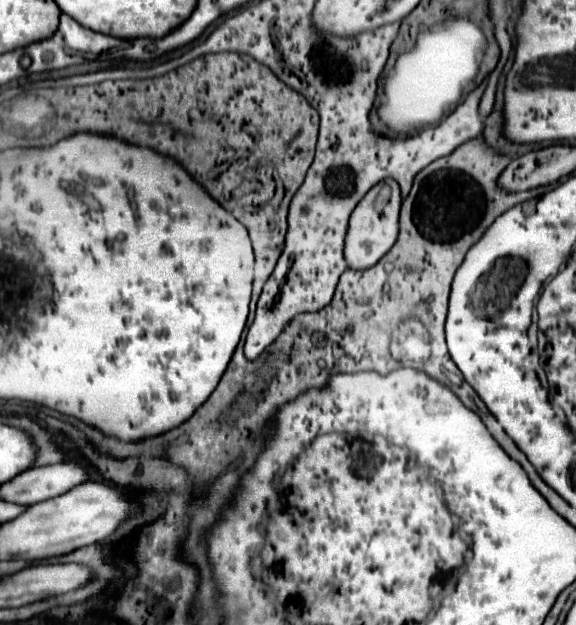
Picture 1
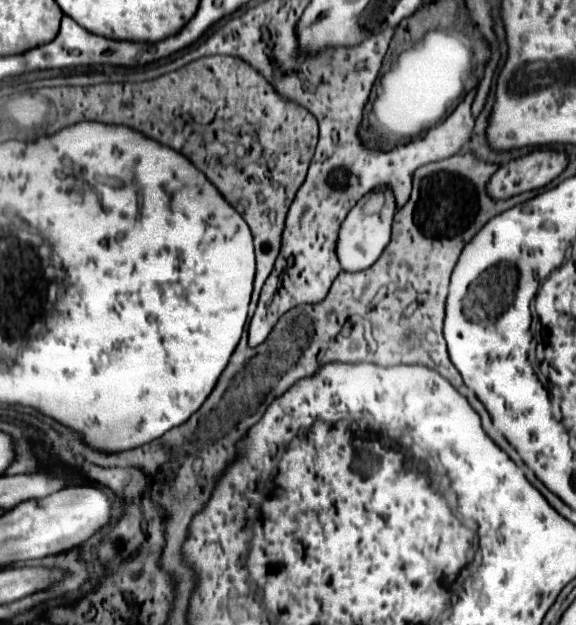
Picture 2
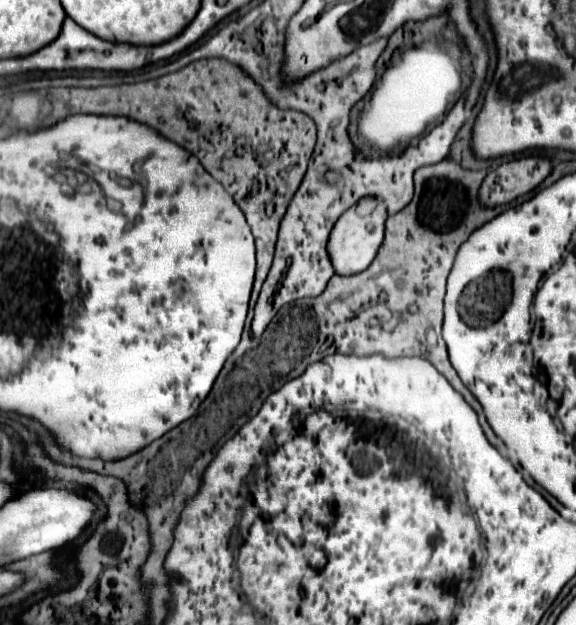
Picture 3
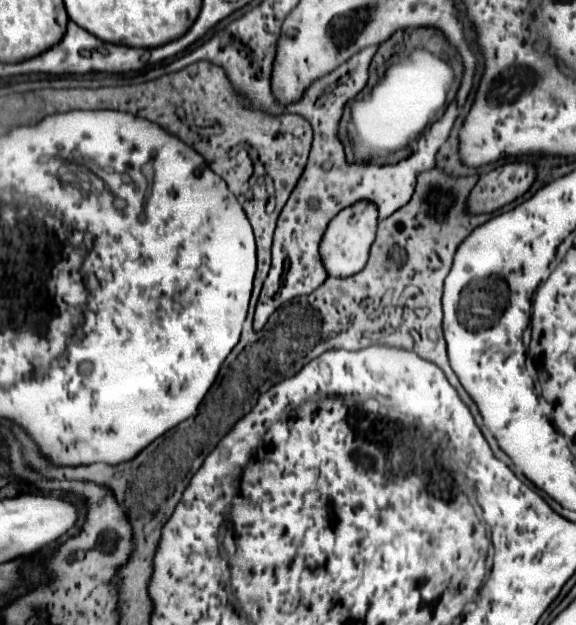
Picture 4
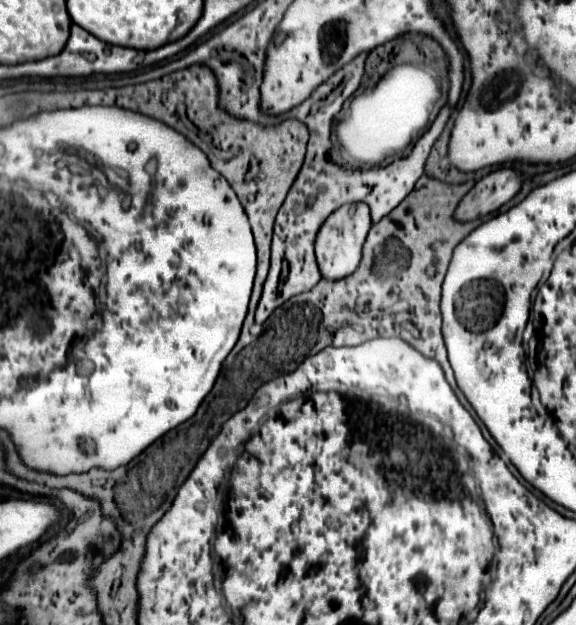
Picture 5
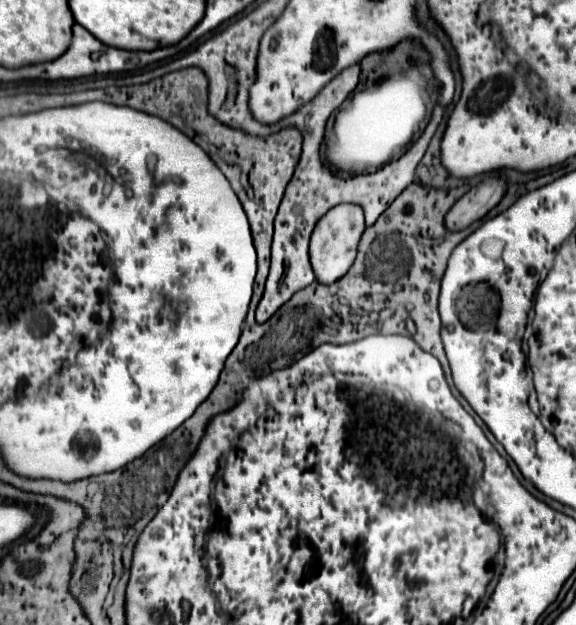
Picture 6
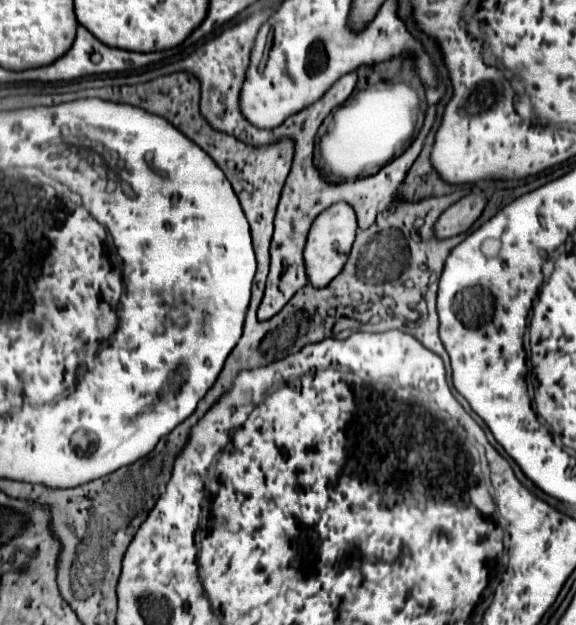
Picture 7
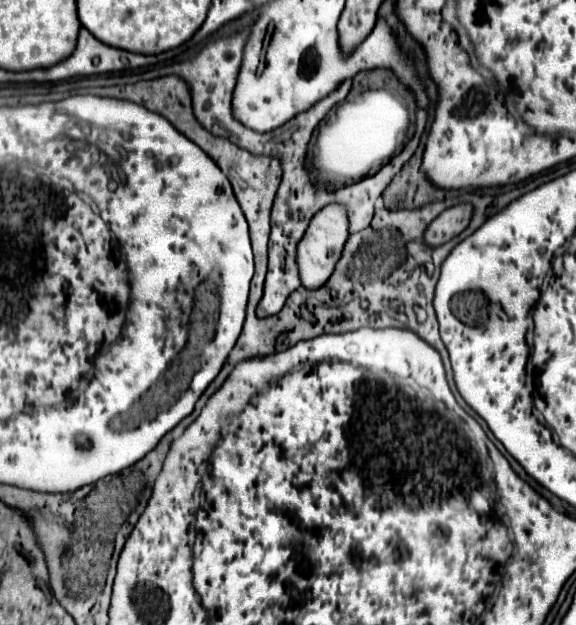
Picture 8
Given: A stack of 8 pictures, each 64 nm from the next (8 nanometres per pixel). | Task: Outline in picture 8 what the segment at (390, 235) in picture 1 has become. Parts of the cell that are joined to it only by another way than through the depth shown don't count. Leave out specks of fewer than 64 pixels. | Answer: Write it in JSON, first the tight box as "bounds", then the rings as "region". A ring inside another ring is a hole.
{"bounds":[296,204,348,290],"region":[[[330,204],[324,206],[316,216],[312,216],[308,230],[304,232],[300,244],[296,246],[296,264],[300,268],[300,282],[304,288],[308,290],[316,290],[324,284],[324,280],[328,280],[328,276],[334,270],[336,260],[342,254],[342,246],[348,238],[348,216],[344,206],[340,204]]]}

